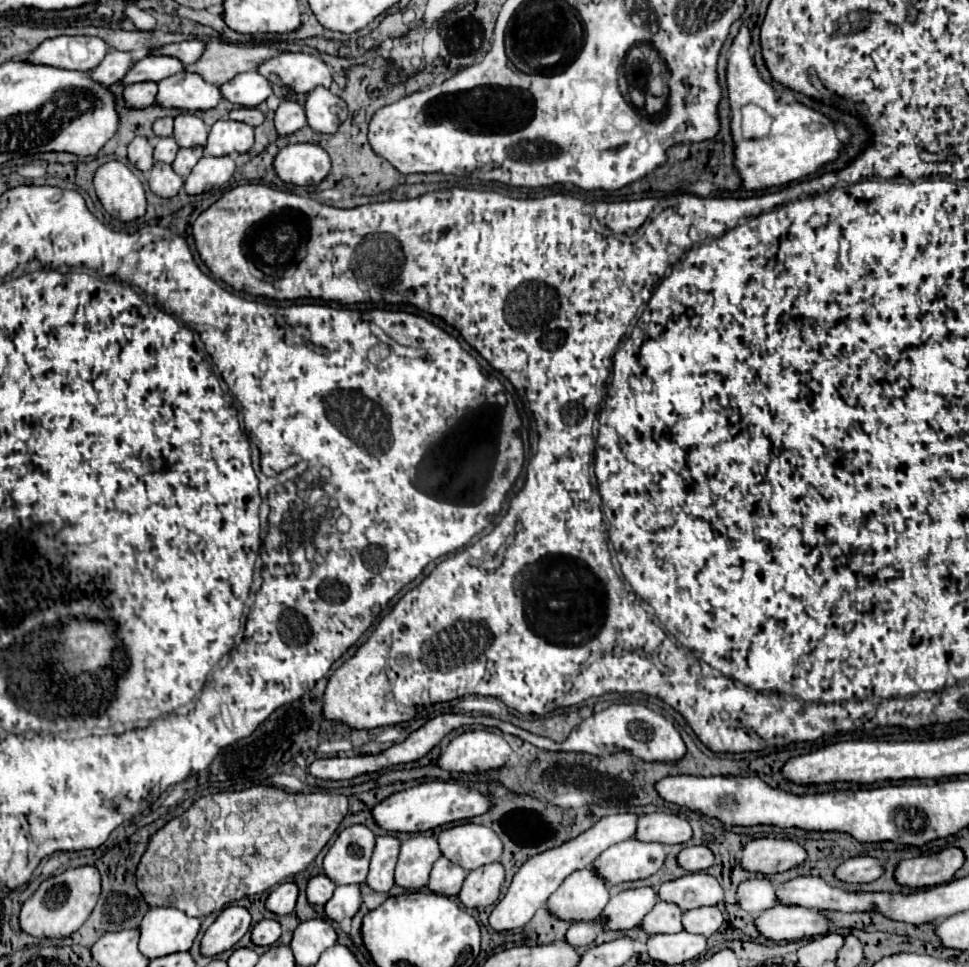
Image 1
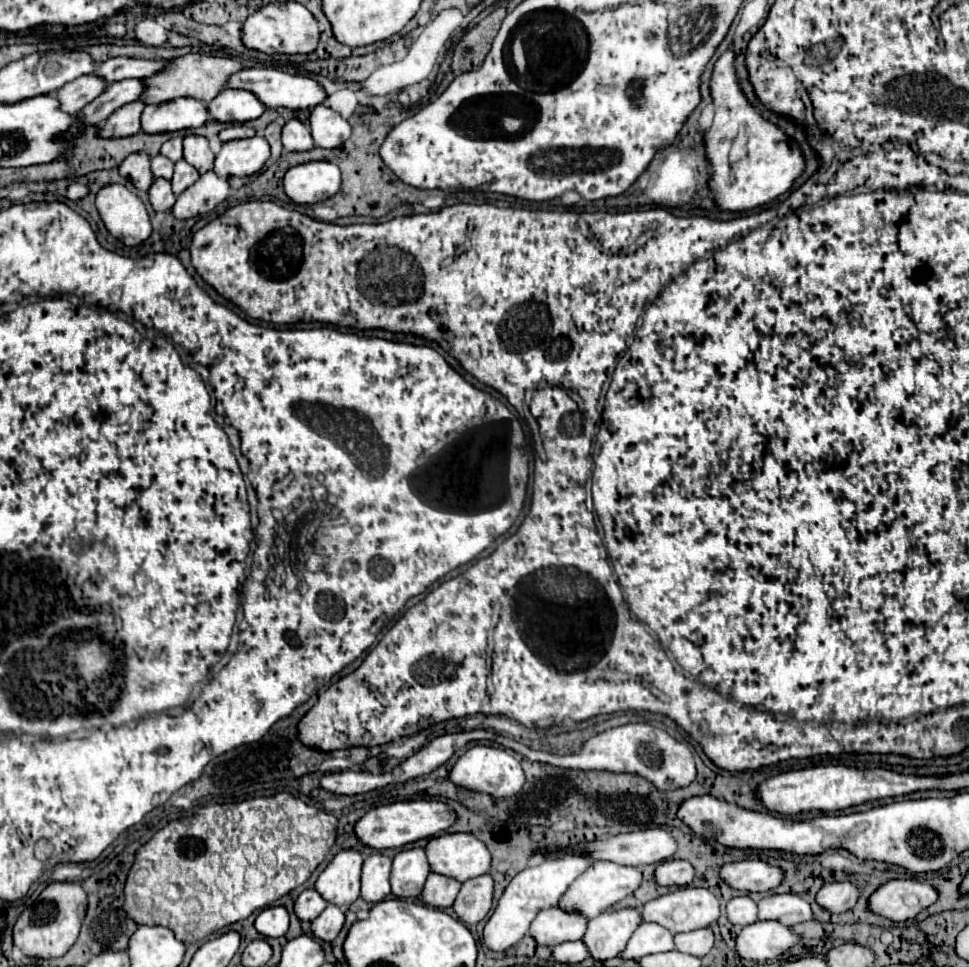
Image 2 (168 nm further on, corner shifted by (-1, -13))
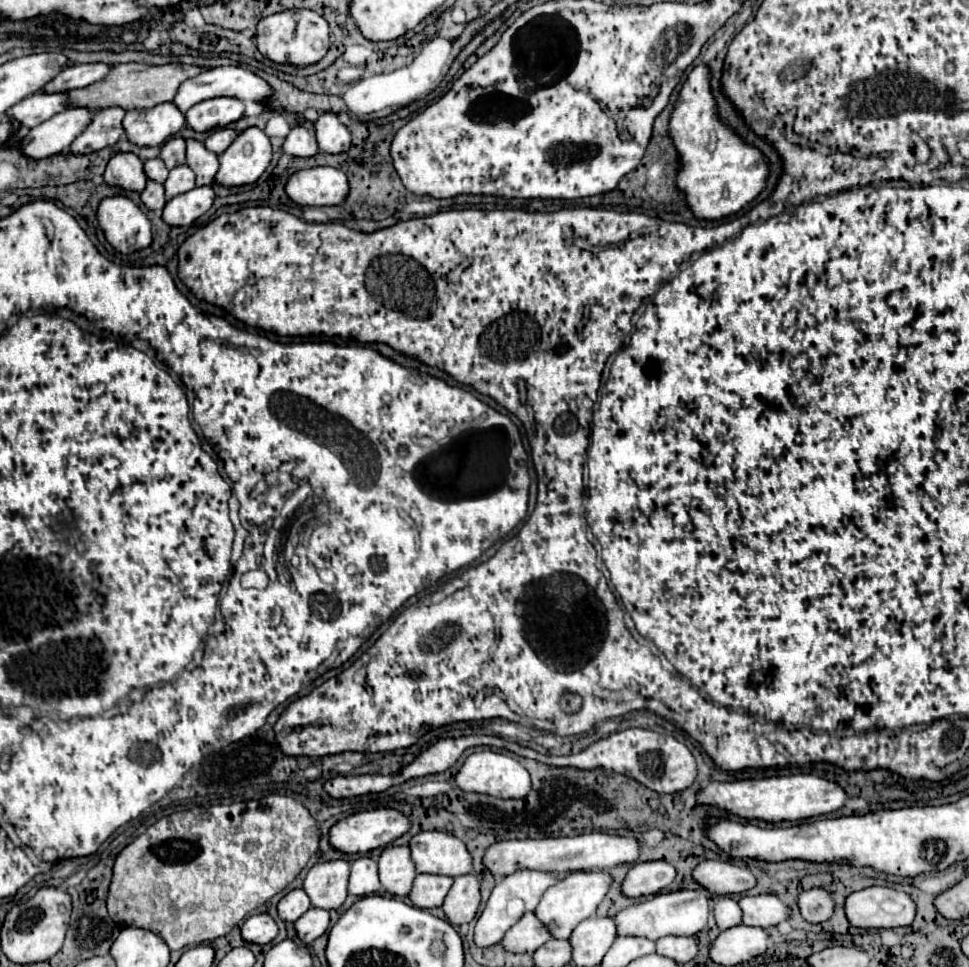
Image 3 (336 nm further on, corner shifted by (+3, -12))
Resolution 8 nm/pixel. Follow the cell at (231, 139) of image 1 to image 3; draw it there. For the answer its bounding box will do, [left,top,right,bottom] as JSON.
[215,127,273,187]

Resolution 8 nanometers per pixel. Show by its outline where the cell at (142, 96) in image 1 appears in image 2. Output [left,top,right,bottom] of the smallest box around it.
[101,100,145,138]

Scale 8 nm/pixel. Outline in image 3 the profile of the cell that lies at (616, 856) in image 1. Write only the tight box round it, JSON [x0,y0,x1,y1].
[535,871,611,939]

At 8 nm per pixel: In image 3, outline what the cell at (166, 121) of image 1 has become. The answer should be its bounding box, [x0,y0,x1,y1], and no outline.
[161,137,185,169]

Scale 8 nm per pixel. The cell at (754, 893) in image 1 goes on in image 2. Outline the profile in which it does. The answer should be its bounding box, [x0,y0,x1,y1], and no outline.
[727,896,757,926]

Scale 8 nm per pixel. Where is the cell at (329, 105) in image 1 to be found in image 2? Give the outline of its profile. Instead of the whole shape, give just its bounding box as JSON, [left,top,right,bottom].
[309,104,351,148]

